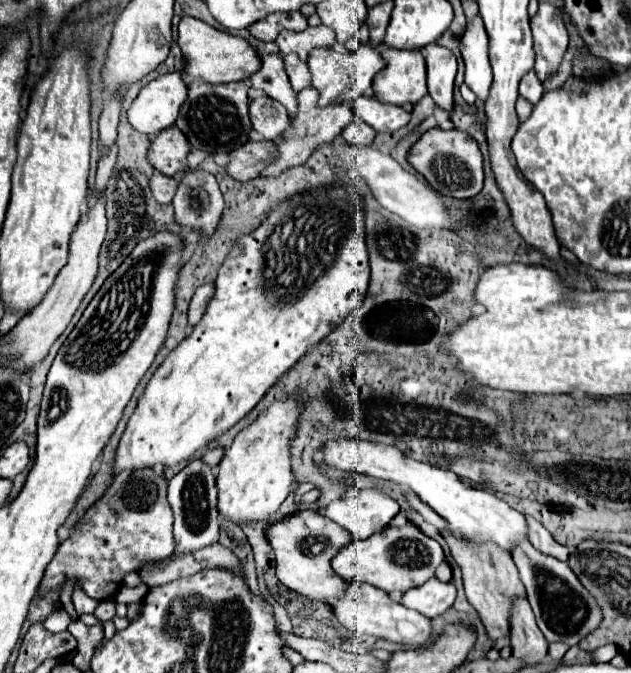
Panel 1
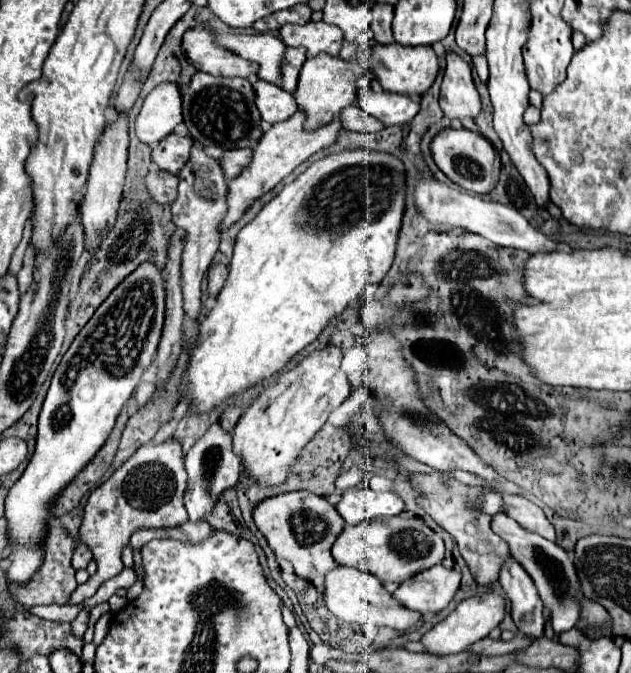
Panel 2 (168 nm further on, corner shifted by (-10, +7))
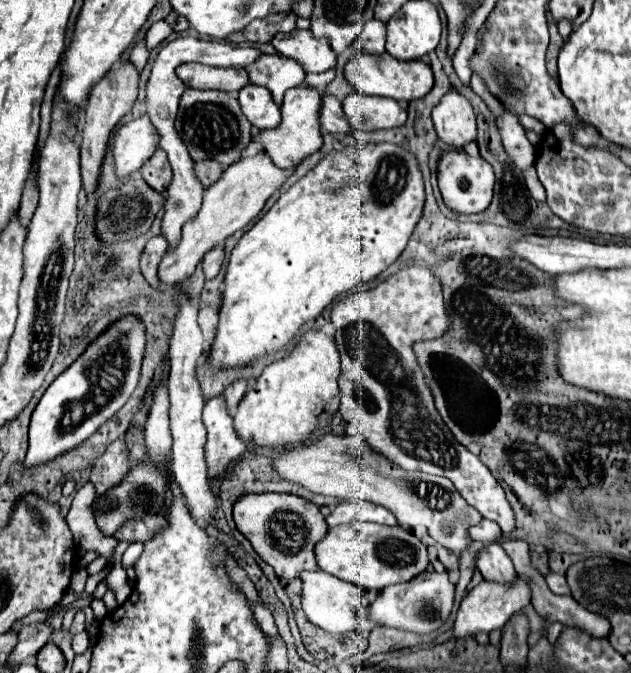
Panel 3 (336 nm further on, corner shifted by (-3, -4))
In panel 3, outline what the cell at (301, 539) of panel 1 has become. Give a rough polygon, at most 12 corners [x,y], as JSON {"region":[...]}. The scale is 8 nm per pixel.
{"region":[[294,494],[242,496],[236,528],[278,578],[316,570],[328,524]]}

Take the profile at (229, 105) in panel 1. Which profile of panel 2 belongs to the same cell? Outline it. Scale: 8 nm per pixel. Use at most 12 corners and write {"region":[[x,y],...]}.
{"region":[[197,71],[183,95],[195,141],[255,147],[255,91]]}

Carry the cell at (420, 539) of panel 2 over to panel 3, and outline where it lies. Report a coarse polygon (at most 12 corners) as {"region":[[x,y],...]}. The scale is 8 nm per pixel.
{"region":[[330,528],[320,570],[362,590],[408,582],[428,568],[406,528]]}

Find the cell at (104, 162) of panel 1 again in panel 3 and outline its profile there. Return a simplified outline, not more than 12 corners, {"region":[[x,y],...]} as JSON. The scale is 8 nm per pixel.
{"region":[[144,40],[134,44],[130,60],[138,70],[142,70],[150,50]]}

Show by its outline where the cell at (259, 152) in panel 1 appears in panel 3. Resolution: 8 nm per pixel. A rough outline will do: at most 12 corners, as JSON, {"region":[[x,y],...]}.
{"region":[[194,162],[196,178],[214,184],[222,176],[218,162]]}

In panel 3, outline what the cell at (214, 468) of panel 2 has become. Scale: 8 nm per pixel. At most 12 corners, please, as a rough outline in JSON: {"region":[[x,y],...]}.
{"region":[[224,394],[204,404],[208,476],[224,474],[246,446]]}

